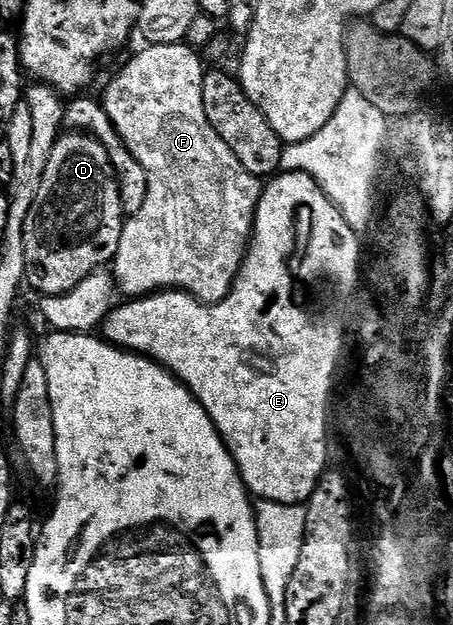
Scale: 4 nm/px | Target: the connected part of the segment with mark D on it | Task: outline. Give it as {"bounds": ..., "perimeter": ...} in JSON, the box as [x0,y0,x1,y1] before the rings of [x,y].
{"bounds":[24,131,124,297],"perimeter":[[[66,131],[58,137],[55,143],[55,149],[48,159],[47,167],[44,168],[43,179],[40,182],[40,189],[36,192],[35,202],[28,211],[27,218],[24,219],[24,263],[26,264],[25,284],[38,292],[38,295],[55,297],[56,295],[64,295],[68,291],[72,291],[72,287],[76,287],[76,283],[84,283],[84,279],[88,279],[88,275],[92,275],[98,269],[109,266],[114,260],[116,251],[120,247],[120,235],[124,224],[124,214],[122,204],[120,203],[120,191],[118,183],[113,178],[114,168],[108,159],[108,151],[104,151],[104,147],[97,139],[88,133],[81,131]]]}

